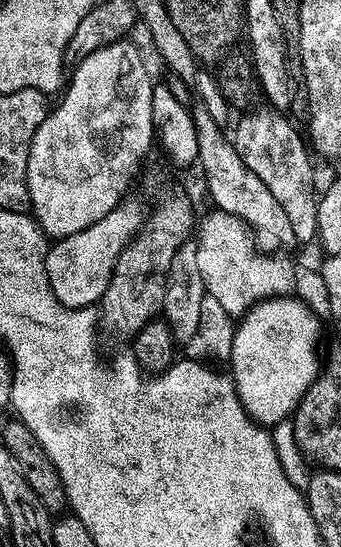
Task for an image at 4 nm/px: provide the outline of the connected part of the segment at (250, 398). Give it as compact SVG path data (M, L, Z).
M272 296L256 303L237 324L232 351L228 363L230 374L243 408L253 420L264 427L273 427L285 422L300 403L302 396L319 374L322 365L318 357L322 329L315 311L301 298L289 296Z

